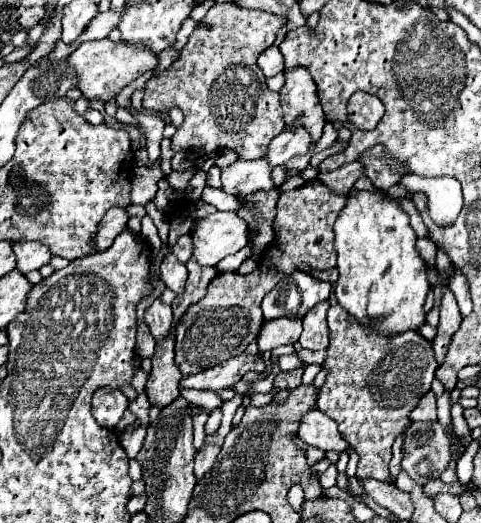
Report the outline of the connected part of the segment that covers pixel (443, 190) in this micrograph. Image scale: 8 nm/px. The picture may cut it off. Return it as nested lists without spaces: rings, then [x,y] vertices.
[[[409,174],[399,182],[399,186],[405,186],[411,192],[425,192],[429,198],[429,216],[437,224],[449,226],[459,216],[459,210],[463,206],[463,196],[459,180],[455,180],[453,176],[421,178]]]

